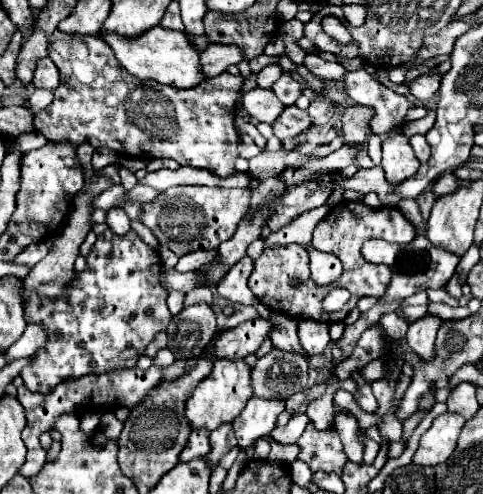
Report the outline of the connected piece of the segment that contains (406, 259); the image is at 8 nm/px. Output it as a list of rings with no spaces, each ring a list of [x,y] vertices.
[[[418,235],[408,245],[392,245],[392,243],[386,243],[382,239],[368,239],[362,245],[362,255],[368,257],[370,263],[388,265],[390,271],[392,271],[392,283],[386,289],[384,297],[380,297],[382,303],[392,303],[396,299],[406,299],[406,297],[414,295],[420,289],[444,287],[450,281],[450,277],[454,275],[454,271],[460,263],[458,255],[452,255],[452,251],[442,251],[442,247],[434,247],[426,239],[426,235]]]

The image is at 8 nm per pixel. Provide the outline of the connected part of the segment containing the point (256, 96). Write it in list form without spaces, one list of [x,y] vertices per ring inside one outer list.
[[[260,87],[246,91],[242,97],[242,105],[252,117],[256,117],[262,123],[270,123],[270,125],[274,123],[274,119],[278,119],[278,115],[284,109],[284,105],[274,95],[274,91],[260,89]]]

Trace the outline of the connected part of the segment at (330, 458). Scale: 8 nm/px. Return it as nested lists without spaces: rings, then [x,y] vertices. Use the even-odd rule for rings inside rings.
[[[312,423],[302,433],[300,441],[300,455],[304,463],[310,465],[312,471],[332,471],[342,475],[342,467],[346,465],[346,455],[340,443],[340,437],[334,427],[326,431],[318,431]]]

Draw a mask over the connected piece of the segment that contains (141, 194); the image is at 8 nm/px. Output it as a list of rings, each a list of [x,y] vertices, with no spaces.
[[[140,183],[128,193],[130,199],[136,200],[141,204],[152,203],[158,195],[160,195],[158,189],[152,189],[152,187],[148,187],[148,185],[140,185]]]

